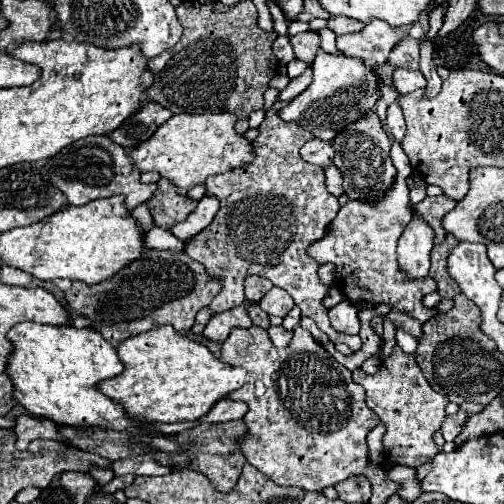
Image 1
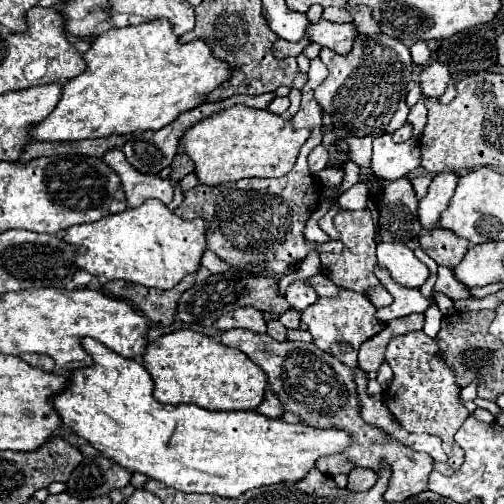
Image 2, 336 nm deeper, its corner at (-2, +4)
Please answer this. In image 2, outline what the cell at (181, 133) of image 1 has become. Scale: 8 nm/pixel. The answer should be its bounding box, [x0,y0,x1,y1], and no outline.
[181,104,309,186]

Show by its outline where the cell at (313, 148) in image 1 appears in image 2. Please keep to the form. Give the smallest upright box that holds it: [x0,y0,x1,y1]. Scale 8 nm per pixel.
[309,146,329,174]

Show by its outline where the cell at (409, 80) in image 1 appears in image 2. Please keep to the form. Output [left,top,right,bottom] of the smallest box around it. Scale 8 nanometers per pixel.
[419,62,451,98]

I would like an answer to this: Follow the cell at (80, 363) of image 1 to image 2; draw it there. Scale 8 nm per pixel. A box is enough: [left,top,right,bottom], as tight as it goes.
[53,338,351,498]

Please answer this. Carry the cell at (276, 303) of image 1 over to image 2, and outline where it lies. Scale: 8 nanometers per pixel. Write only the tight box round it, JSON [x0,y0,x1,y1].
[285,280,317,312]

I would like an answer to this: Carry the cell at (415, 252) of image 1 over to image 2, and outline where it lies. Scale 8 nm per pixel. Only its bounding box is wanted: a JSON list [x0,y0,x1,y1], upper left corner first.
[419,172,459,230]

